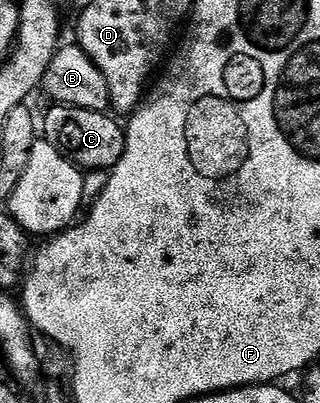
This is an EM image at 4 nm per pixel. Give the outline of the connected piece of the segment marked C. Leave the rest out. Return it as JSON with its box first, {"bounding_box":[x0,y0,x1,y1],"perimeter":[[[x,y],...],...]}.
{"bounding_box":[42,104,126,173],"perimeter":[[[56,104],[42,116],[42,136],[85,173],[100,172],[103,168],[111,170],[122,158],[126,135],[122,124],[111,118],[116,119],[108,112],[68,108],[65,104]]]}

